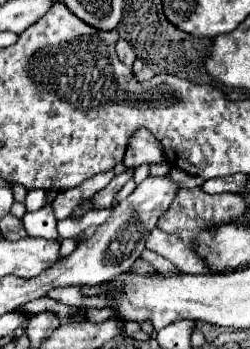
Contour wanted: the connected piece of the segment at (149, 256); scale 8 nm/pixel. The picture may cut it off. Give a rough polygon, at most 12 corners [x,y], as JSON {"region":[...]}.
{"region":[[144,250],[142,258],[150,262],[162,276],[176,276],[170,260]]}

